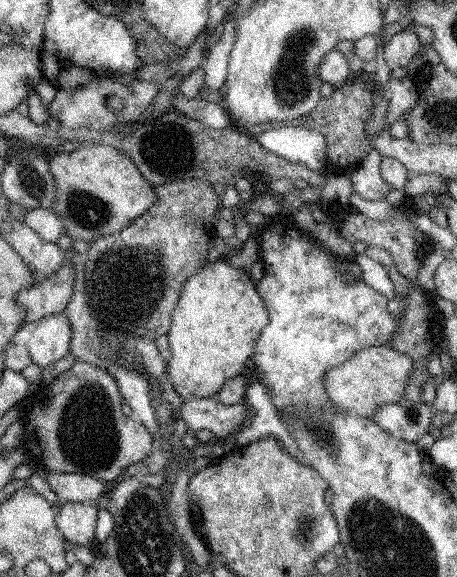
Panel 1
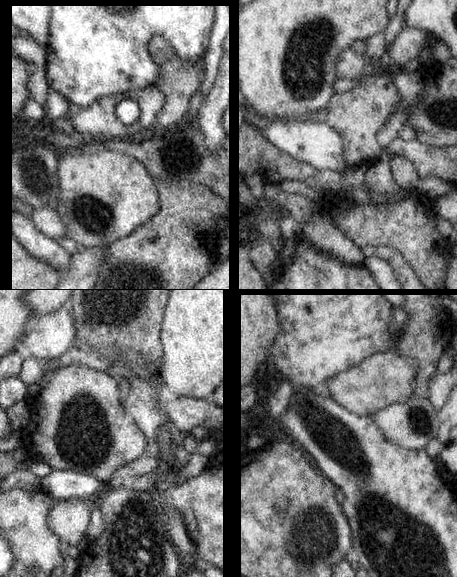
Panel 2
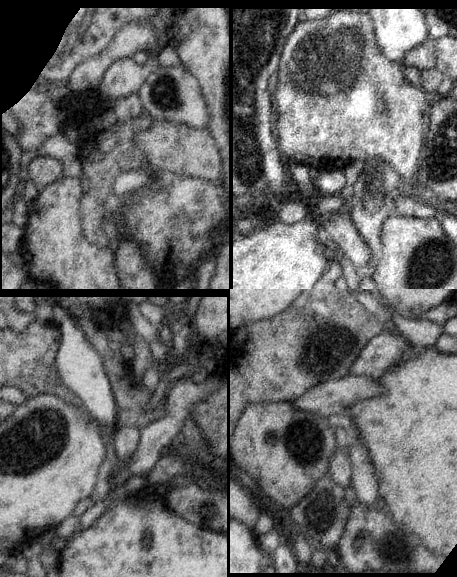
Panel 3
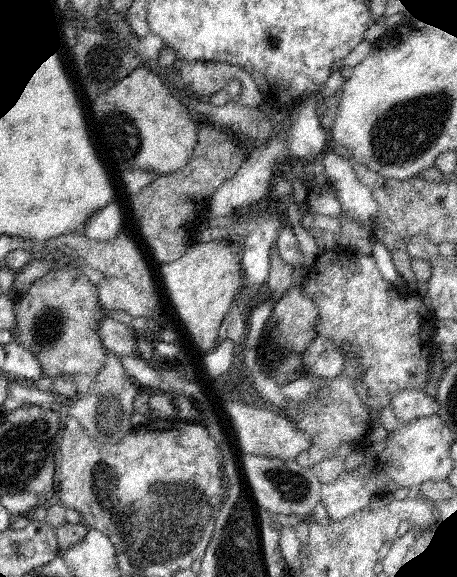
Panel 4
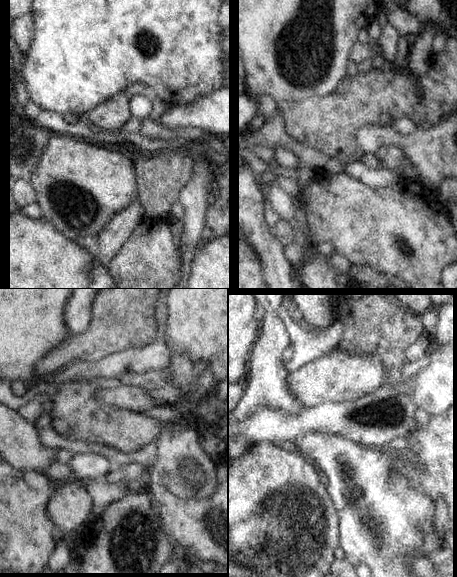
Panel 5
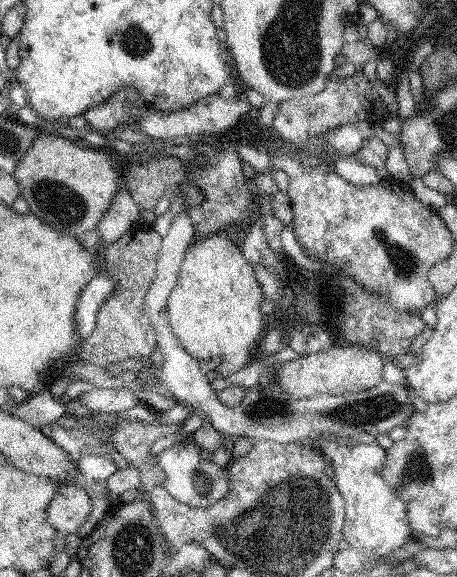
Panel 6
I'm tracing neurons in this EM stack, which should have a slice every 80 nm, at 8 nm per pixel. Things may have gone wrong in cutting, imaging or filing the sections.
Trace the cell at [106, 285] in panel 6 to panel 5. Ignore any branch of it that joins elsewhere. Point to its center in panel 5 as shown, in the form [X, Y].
[78, 312]

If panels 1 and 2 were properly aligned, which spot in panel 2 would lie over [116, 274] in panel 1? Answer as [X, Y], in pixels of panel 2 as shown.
[128, 280]

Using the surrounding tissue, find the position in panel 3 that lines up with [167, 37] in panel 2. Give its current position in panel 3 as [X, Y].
[130, 547]

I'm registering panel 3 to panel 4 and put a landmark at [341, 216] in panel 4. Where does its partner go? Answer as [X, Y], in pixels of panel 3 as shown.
[100, 363]

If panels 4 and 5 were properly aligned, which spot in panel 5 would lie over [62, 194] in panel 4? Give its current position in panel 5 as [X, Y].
[20, 315]

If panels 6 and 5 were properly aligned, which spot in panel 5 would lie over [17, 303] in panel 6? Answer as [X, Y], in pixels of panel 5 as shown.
[15, 299]

